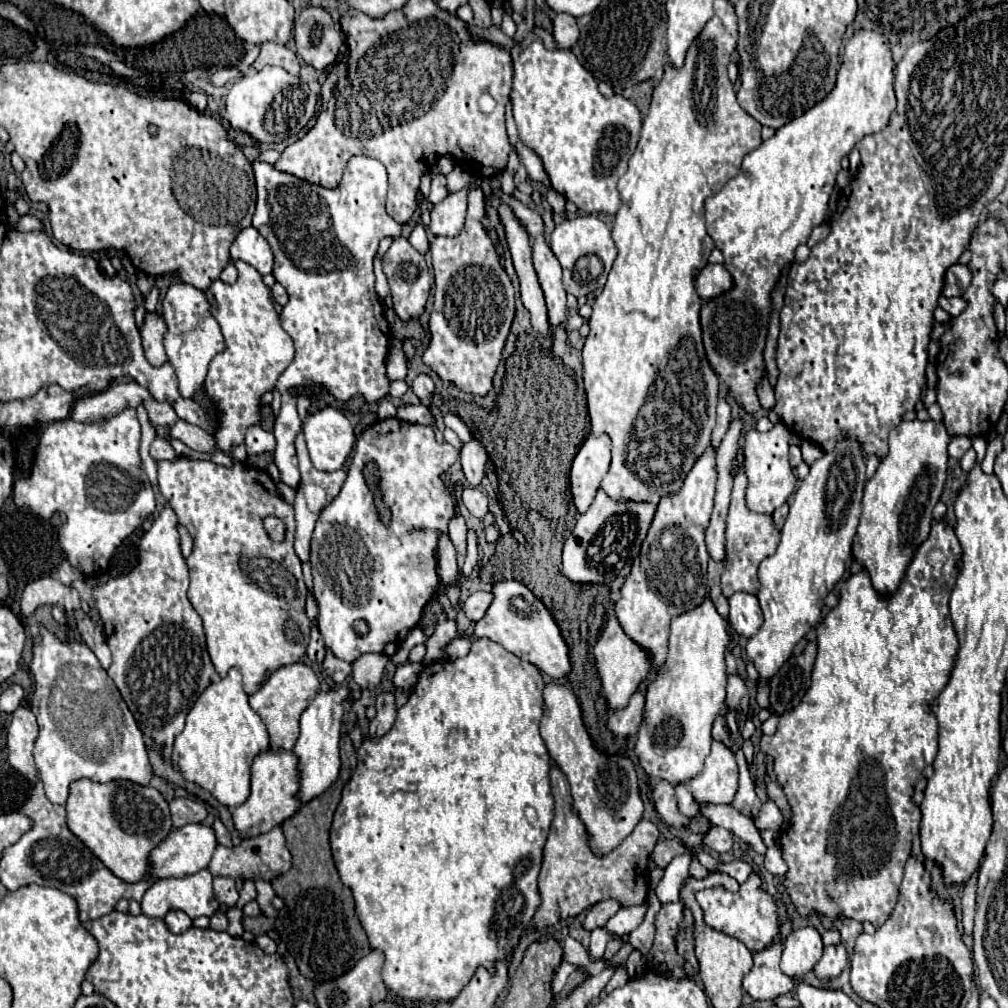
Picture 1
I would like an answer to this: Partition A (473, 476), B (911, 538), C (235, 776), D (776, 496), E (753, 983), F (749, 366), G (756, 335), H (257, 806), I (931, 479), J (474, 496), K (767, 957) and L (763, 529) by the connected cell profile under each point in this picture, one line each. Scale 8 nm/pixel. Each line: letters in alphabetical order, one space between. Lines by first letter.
A
B I
C
D
E K
F G
H
J
L

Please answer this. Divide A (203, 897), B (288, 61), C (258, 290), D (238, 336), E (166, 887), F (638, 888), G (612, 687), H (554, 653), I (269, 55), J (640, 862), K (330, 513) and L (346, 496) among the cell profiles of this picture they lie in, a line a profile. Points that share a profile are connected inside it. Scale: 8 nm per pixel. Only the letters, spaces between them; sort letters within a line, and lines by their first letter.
A E
B I
C D
F J
G
H
K L

